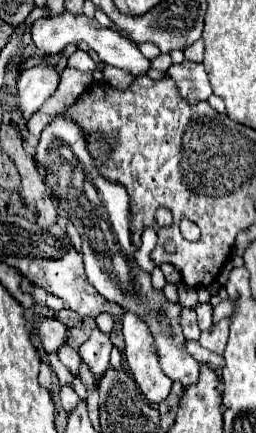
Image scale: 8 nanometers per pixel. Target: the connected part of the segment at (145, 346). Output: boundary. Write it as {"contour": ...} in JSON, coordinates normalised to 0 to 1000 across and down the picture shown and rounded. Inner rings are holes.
{"contour":[[[484,721],[477,767],[492,781],[492,804],[484,804],[492,836],[547,905],[563,910],[570,924],[602,933],[633,928],[664,910],[672,878],[625,850],[609,794],[578,748],[531,725]]]}

